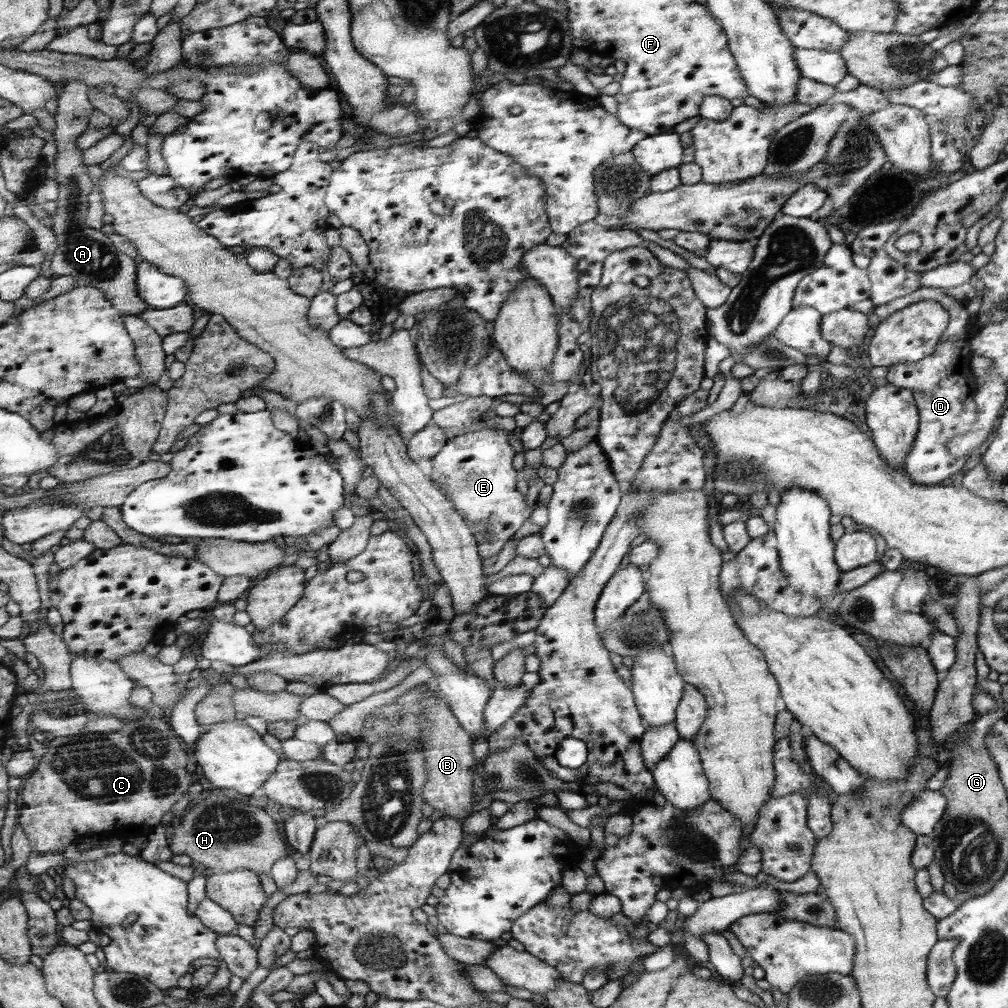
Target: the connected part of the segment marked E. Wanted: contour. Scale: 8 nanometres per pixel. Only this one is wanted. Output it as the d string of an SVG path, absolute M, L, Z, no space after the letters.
M490 408L483 413L481 420L485 424L493 425L486 425L484 428L448 439L443 449L433 456L431 480L454 502L454 507L463 513L463 516L472 524L482 558L490 558L502 549L504 544L514 536L516 530L520 530L538 501L526 498L516 487L518 474L512 460L517 452L509 441L510 435L515 434L516 418L499 416L494 409Z

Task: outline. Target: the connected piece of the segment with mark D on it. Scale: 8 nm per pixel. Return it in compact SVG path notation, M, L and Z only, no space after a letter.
M920 287L906 296L892 300L885 305L875 305L874 314L880 317L889 316L917 302L932 300L940 303L950 315L949 325L942 334L935 352L925 356L915 363L902 363L885 368L885 373L890 382L899 387L912 389L915 403L919 407L919 430L912 443L911 452L906 456L904 470L916 484L928 486L945 485L966 464L968 455L954 458L947 442L955 436L968 432L975 423L977 406L974 400L978 384L972 377L969 360L972 358L970 340L978 329L977 315L971 315L966 309L967 302L962 302L948 295L945 288Z

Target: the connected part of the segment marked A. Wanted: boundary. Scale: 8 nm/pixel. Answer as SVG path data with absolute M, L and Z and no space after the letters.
M75 80L68 82L57 100L57 111L54 115L56 128L53 131L57 142L56 182L60 185L60 195L56 199L56 214L52 231L56 235L58 249L51 258L50 266L54 277L72 276L78 285L95 286L103 289L106 297L119 311L125 314L142 314L149 308L145 300L138 294L136 285L136 262L130 256L118 251L110 242L110 238L101 230L92 230L85 224L89 208L89 195L93 183L83 164L83 154L77 149L77 136L89 126L89 117L95 106L92 106L86 90L88 85Z

